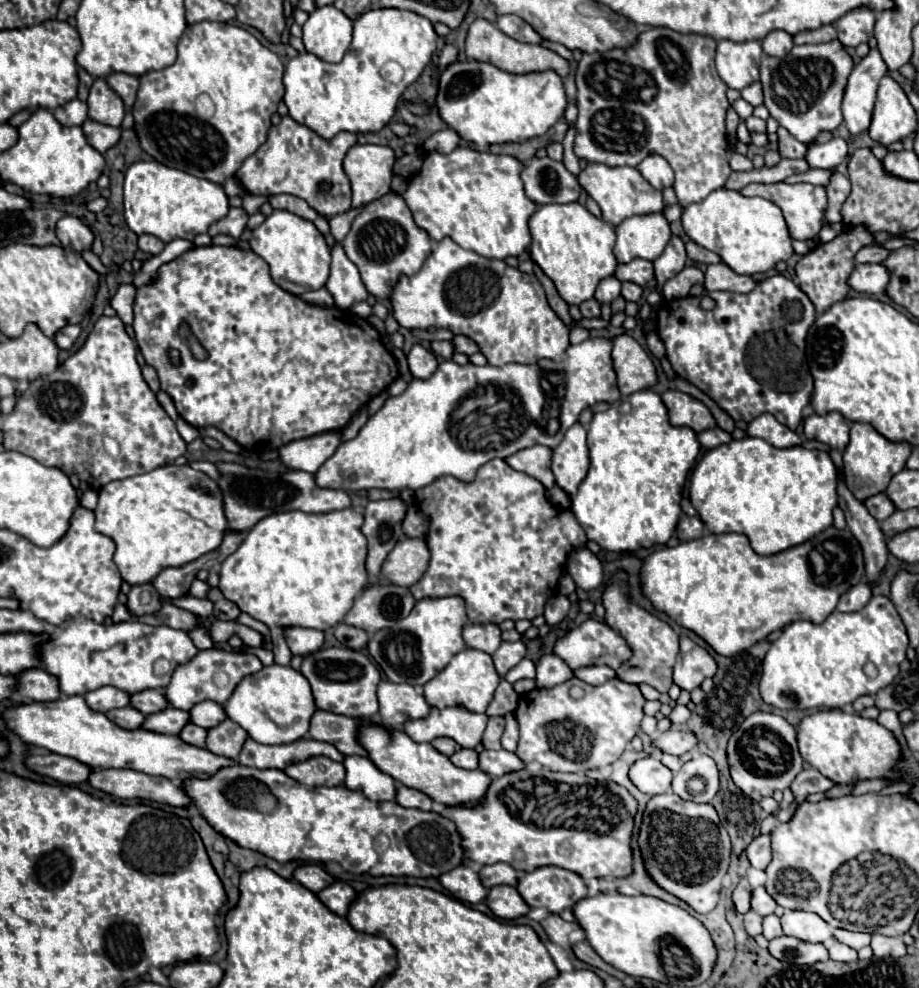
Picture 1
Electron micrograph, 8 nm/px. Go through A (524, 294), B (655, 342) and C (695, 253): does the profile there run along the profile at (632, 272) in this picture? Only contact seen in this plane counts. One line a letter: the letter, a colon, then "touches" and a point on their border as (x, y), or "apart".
A: apart
B: apart
C: apart

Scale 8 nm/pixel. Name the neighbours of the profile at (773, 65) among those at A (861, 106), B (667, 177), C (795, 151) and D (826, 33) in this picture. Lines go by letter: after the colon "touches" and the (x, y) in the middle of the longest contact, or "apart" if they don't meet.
A: touches (843, 92)
B: apart
C: touches (794, 137)
D: touches (815, 43)

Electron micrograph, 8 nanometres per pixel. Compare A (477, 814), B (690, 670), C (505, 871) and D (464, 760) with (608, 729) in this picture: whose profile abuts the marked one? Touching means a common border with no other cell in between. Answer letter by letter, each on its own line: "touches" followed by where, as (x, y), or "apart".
A: touches (556, 770)
B: apart
C: apart
D: apart

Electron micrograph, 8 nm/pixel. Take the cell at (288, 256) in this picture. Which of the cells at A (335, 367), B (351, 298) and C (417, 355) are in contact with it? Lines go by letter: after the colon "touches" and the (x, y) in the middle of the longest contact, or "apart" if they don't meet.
A: touches (270, 274)
B: touches (329, 267)
C: apart

